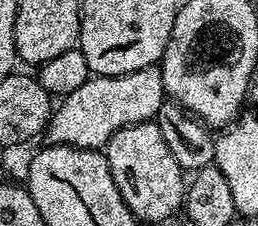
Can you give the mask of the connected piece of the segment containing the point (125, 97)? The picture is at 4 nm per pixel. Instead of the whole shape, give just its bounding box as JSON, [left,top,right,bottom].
[46,66,166,151]

